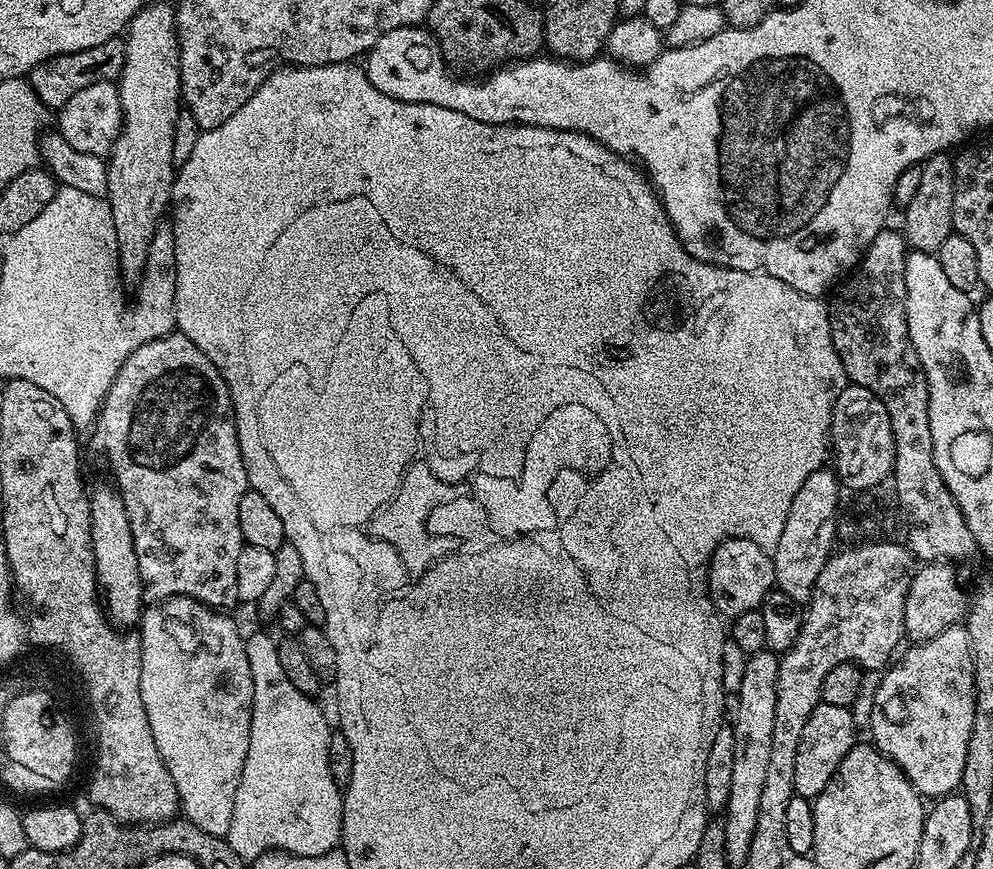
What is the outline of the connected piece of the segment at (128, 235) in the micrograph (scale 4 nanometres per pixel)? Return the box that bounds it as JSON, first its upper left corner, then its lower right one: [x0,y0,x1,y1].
[108,2,182,285]

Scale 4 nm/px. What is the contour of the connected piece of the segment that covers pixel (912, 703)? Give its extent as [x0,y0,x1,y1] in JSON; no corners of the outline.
[870,626,974,798]

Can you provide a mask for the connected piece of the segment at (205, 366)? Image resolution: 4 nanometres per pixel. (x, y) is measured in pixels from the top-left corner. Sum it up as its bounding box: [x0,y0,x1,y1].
[92,330,250,610]

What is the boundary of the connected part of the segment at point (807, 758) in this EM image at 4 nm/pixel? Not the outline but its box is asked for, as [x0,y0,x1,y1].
[794,703,857,798]

